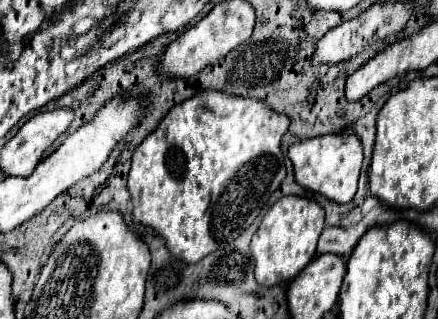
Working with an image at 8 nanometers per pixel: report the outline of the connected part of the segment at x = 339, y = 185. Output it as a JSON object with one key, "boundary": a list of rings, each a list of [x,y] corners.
{"boundary":[[[328,134],[302,140],[288,148],[288,158],[294,164],[294,176],[300,186],[320,192],[338,204],[348,204],[356,194],[362,168],[362,142],[356,134]]]}

